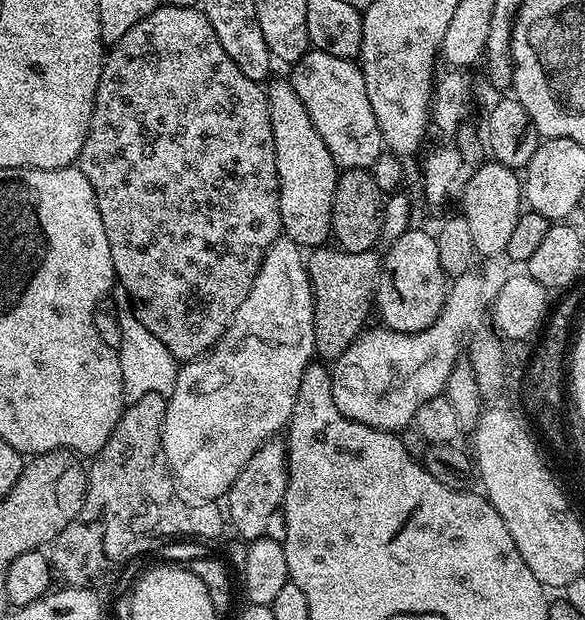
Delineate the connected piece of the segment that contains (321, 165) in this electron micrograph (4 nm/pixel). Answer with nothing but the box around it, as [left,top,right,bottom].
[265,78,340,249]

